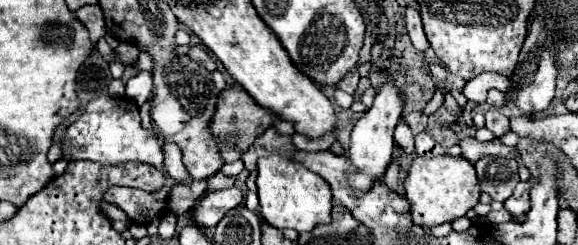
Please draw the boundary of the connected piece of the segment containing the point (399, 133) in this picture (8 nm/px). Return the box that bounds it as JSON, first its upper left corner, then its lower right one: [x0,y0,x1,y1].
[394,121,414,154]

